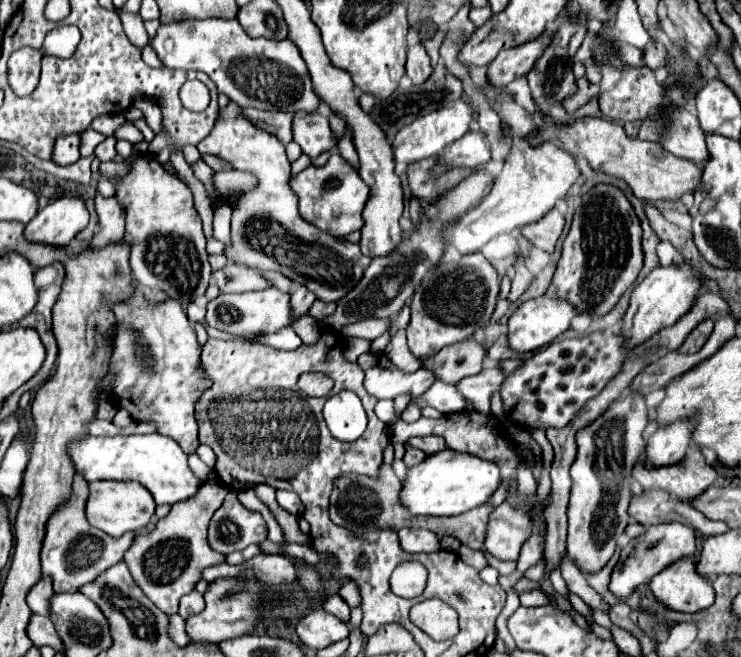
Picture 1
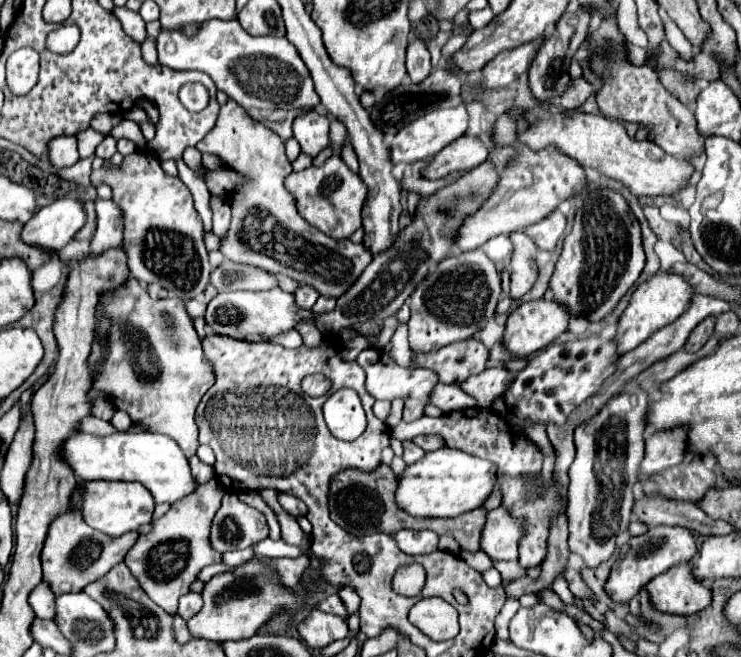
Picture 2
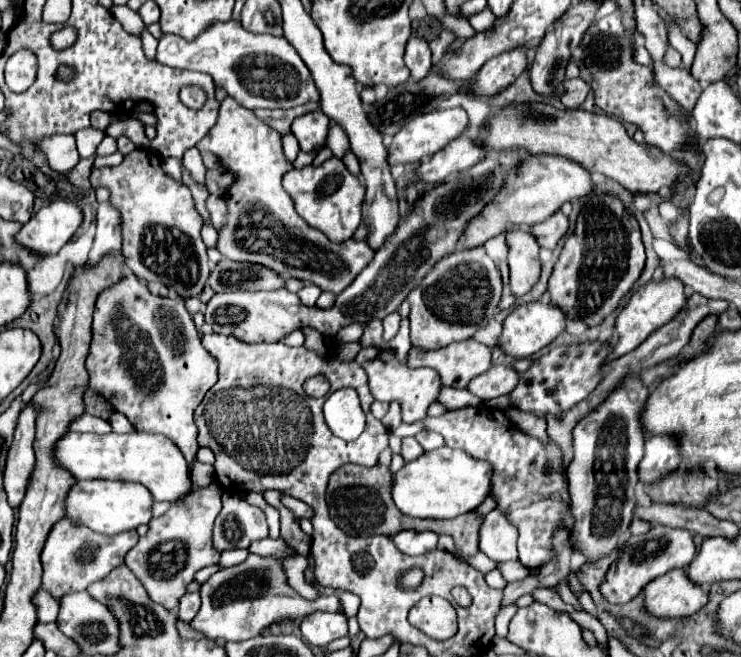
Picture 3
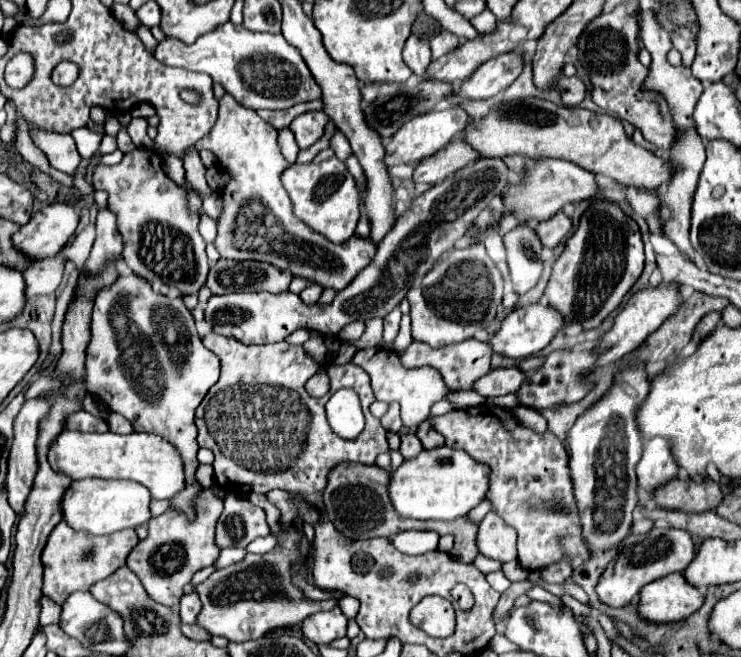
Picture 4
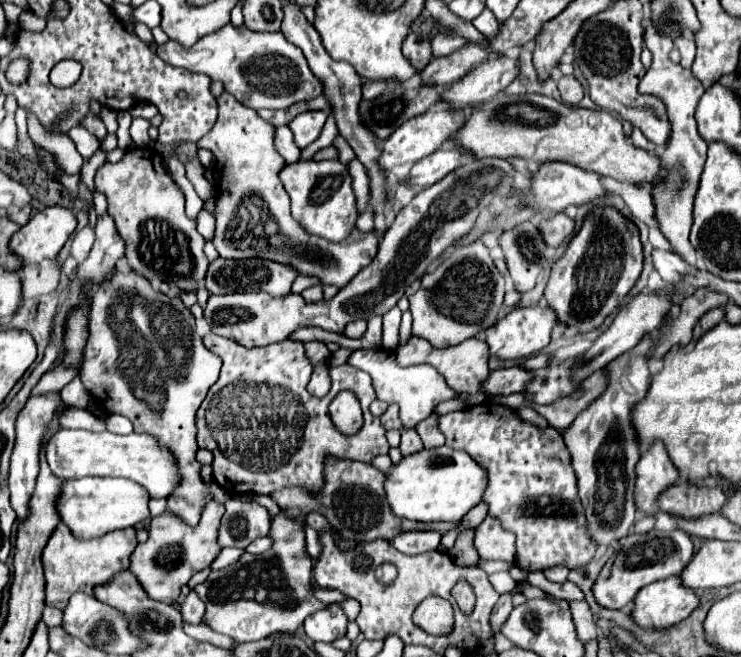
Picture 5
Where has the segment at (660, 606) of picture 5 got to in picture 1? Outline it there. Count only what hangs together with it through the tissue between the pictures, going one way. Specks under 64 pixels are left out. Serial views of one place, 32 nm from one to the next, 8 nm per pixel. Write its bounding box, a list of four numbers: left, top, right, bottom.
[650,556,714,612]

